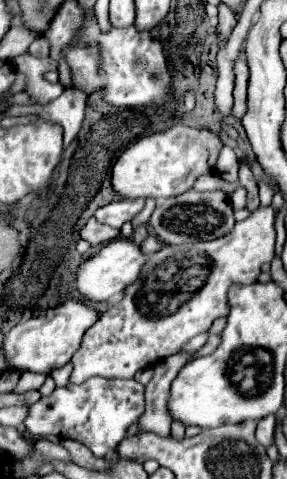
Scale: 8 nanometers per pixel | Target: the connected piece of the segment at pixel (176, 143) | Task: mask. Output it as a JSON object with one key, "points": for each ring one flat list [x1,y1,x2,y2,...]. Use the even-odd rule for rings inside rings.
{"points":[[184,124,172,126,140,138,116,162,112,172,112,186,124,198,156,198,166,200,188,192,204,174,214,174,214,162,222,150,222,138,212,130,198,130],[212,152,212,168,208,164]]}

